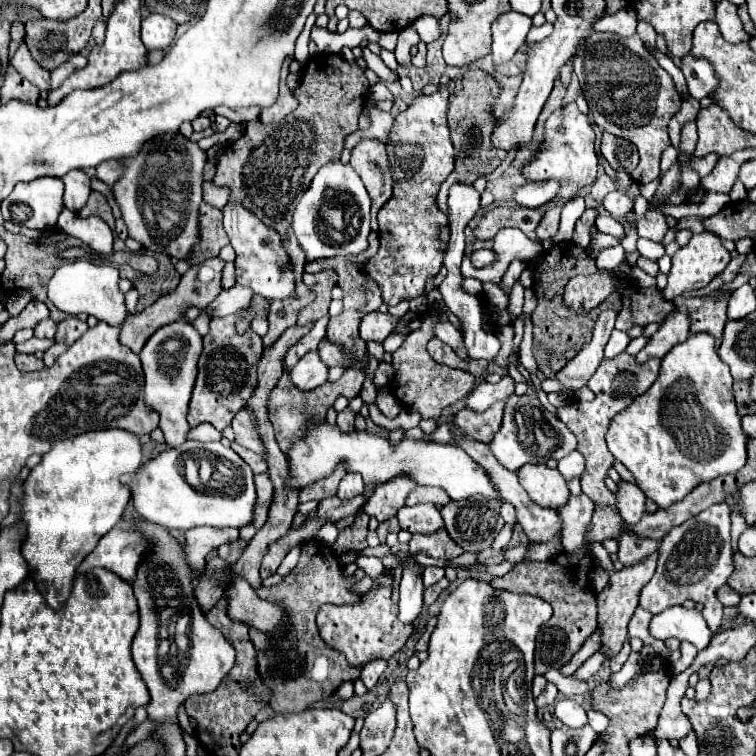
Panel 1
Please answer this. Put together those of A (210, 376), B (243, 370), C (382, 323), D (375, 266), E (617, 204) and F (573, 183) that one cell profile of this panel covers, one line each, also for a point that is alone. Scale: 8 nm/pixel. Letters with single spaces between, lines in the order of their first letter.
A B
C
D
E
F

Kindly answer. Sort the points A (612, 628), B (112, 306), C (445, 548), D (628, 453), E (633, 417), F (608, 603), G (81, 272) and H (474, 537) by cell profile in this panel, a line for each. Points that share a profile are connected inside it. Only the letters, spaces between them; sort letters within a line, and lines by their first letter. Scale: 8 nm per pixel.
A F
B G
C
D E
H

